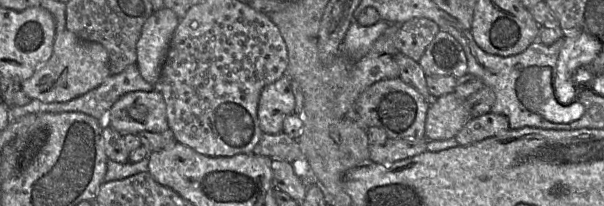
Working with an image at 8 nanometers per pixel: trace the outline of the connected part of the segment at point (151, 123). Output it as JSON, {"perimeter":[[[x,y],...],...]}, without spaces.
{"perimeter":[[[133,91],[120,97],[106,116],[105,125],[120,135],[149,131],[161,133],[169,129],[166,105],[162,94]]]}

